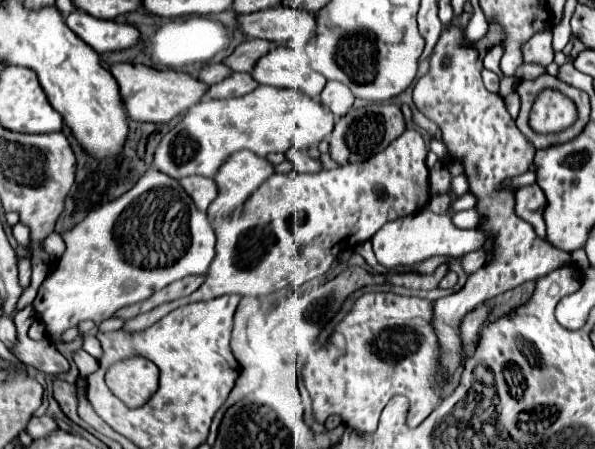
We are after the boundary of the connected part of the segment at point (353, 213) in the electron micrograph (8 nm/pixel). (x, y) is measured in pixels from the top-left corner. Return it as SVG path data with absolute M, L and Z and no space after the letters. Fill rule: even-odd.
M407 129L367 163L321 169L317 173L273 173L235 215L213 219L217 245L205 283L187 297L129 319L123 331L143 331L187 303L209 301L227 293L263 297L283 287L299 287L313 277L321 277L343 249L371 239L387 221L421 211L429 203L429 169L425 157L423 135ZM271 211L275 219L269 217Z

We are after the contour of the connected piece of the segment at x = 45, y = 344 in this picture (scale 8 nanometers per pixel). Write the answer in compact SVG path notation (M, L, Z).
M17 335L15 347L9 351L27 367L35 367L43 373L59 375L69 371L69 361L55 349L55 343L51 343L51 339L33 341L29 335Z

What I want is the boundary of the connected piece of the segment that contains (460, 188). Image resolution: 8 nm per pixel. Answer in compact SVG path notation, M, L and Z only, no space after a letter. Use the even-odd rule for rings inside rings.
M457 175L457 177L453 177L451 179L451 189L449 189L449 193L453 193L455 197L461 197L463 193L467 193L467 177L465 175Z

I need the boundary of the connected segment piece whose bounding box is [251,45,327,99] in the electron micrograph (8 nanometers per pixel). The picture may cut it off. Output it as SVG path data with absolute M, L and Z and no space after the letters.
M279 45L263 55L255 63L251 77L259 85L299 89L311 99L317 99L327 83L323 75L309 67L305 51L293 51L287 45Z

